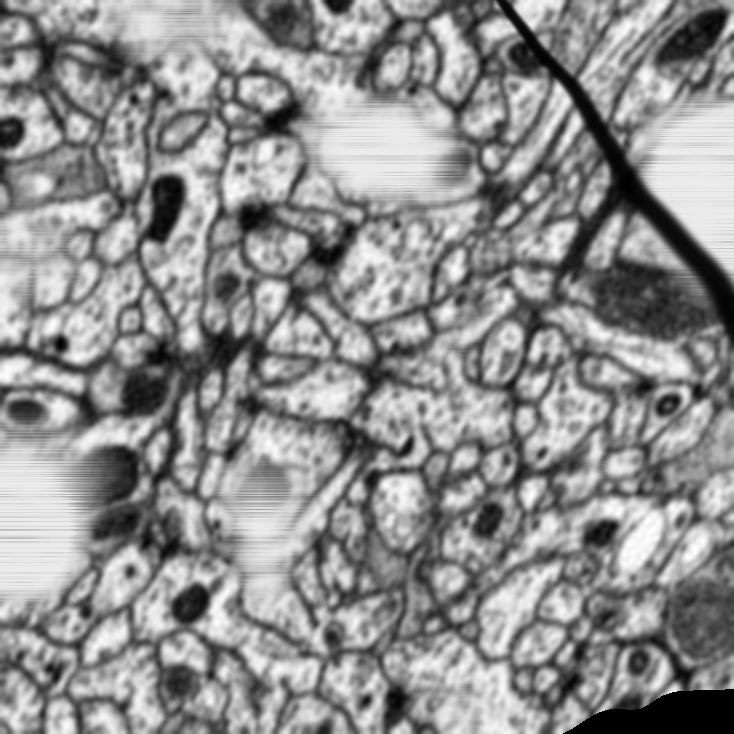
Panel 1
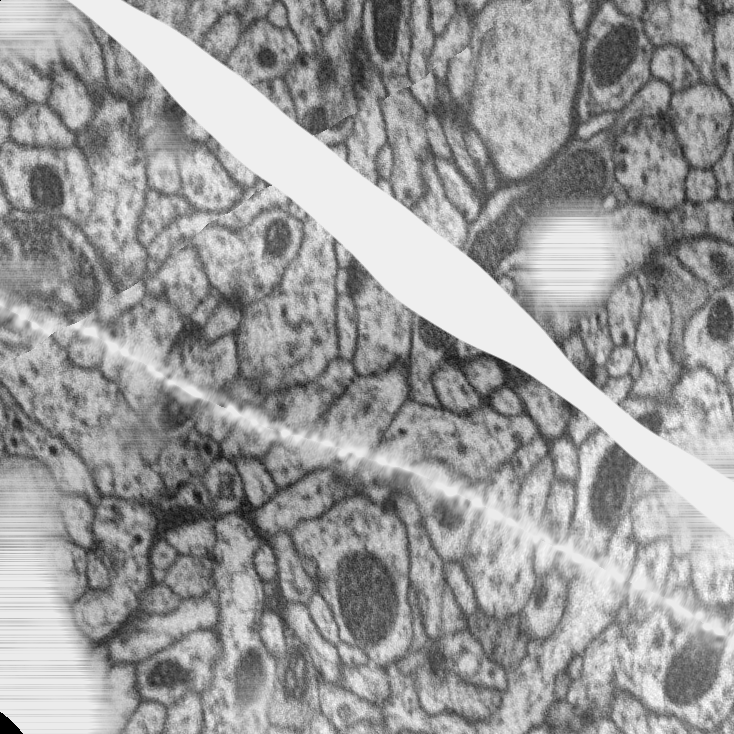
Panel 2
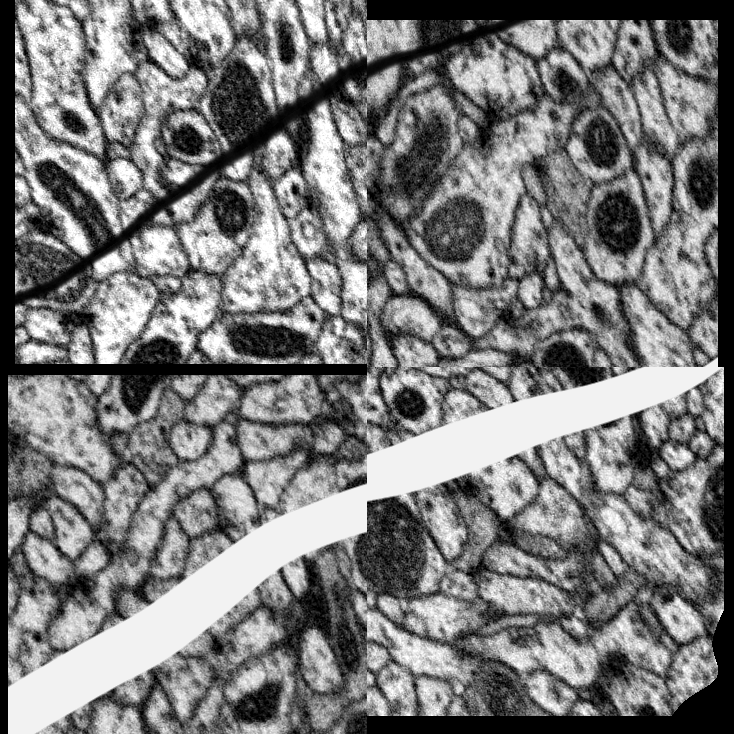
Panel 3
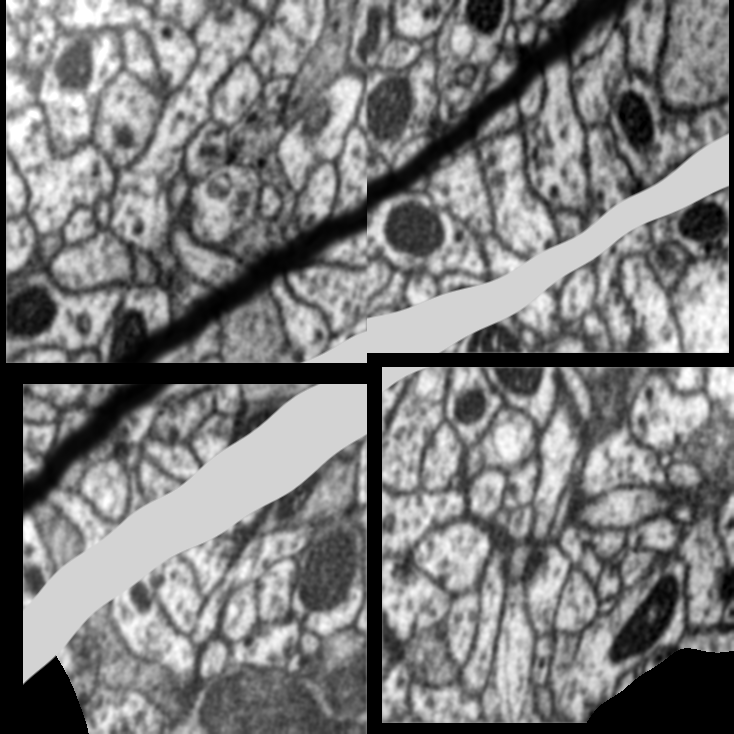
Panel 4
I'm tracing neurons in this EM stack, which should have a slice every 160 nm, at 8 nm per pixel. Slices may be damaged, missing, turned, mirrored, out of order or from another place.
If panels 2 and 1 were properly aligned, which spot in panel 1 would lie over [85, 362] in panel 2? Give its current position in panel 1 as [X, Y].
[220, 124]

